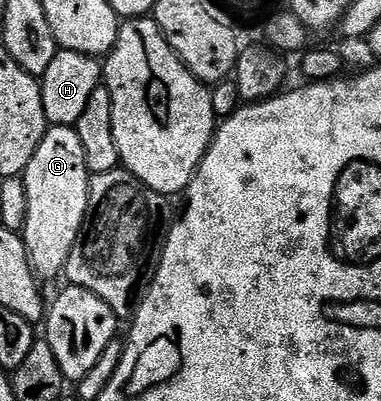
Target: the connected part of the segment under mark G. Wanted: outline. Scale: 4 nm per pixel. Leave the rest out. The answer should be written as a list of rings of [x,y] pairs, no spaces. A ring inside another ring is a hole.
[[[49,127],[38,150],[34,150],[34,158],[30,158],[30,166],[26,166],[23,177],[26,186],[24,245],[32,269],[41,281],[47,282],[63,273],[66,258],[70,258],[70,250],[80,237],[80,227],[88,209],[90,173],[75,127]]]

